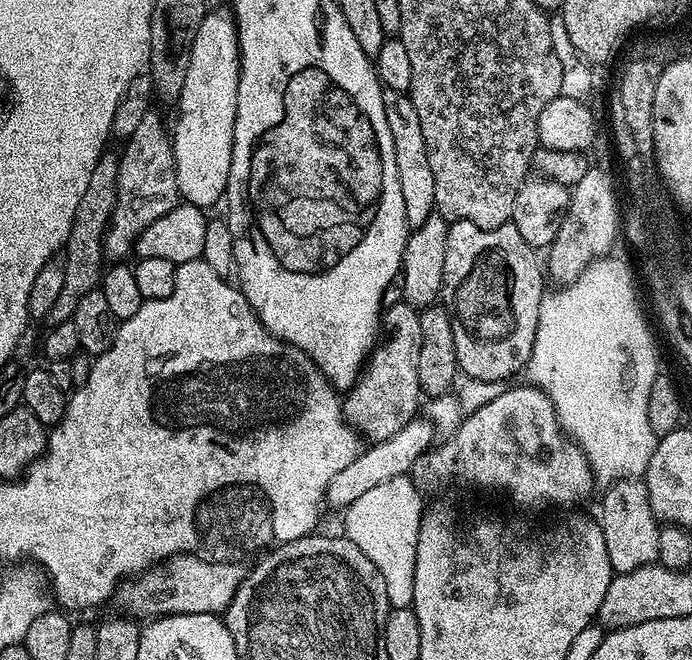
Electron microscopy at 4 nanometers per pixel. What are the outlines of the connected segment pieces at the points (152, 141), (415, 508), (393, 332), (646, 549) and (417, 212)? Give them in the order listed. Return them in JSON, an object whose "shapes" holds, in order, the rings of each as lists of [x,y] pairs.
{"shapes":[[[[149,110],[142,114],[134,134],[126,137],[124,152],[119,153],[120,169],[116,179],[116,208],[112,211],[107,232],[104,233],[104,251],[109,257],[124,258],[130,245],[140,233],[168,211],[181,203],[176,163],[169,129],[164,129],[164,120]]],[[[408,476],[390,478],[390,482],[382,482],[374,486],[374,490],[366,490],[362,498],[348,505],[344,516],[343,535],[347,536],[374,566],[378,566],[378,574],[382,574],[382,582],[386,582],[386,598],[392,608],[411,608],[414,598],[414,558],[420,533],[420,517],[425,511],[422,493],[416,489]]],[[[397,302],[383,309],[376,342],[368,353],[360,377],[342,400],[344,420],[368,444],[377,444],[398,434],[406,422],[417,419],[422,408],[418,382],[418,354],[422,351],[422,322],[412,305]]],[[[633,478],[630,480],[617,480],[616,483],[609,485],[605,489],[606,494],[602,498],[602,514],[598,516],[598,523],[603,530],[603,537],[606,541],[606,552],[609,555],[610,564],[612,566],[613,573],[620,575],[622,573],[629,573],[630,570],[636,570],[640,565],[648,565],[655,563],[658,559],[658,538],[660,537],[660,524],[653,511],[650,510],[648,491],[646,490],[644,483],[641,479]]],[[[384,88],[382,110],[386,110],[386,126],[390,126],[390,139],[394,142],[394,162],[398,166],[398,186],[402,186],[402,202],[406,205],[409,229],[422,226],[434,214],[434,170],[426,158],[426,138],[422,138],[422,122],[408,92]]]]}

